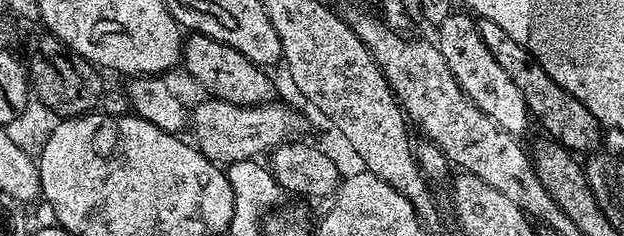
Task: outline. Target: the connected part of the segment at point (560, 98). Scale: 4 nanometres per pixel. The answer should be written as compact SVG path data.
M477 19L476 29L482 38L484 48L490 50L490 54L494 54L494 62L498 62L498 66L506 70L510 82L514 82L514 86L522 90L531 119L535 123L537 120L548 131L545 133L551 139L573 154L591 153L601 143L602 125L591 108L586 107L584 102L577 98L576 93L562 90L562 86L554 82L550 74L546 74L543 63L533 60L527 50L518 46L518 42L514 42L514 38L510 38L510 34L502 30L502 26L497 26L489 20Z

